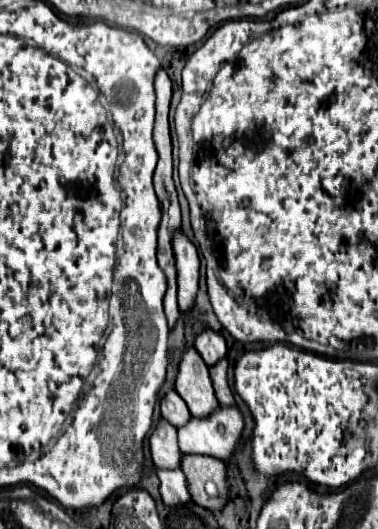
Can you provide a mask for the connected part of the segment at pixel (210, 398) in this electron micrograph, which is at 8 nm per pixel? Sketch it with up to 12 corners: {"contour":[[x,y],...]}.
{"contour":[[193,346],[185,348],[175,392],[193,416],[219,404],[207,364]]}

